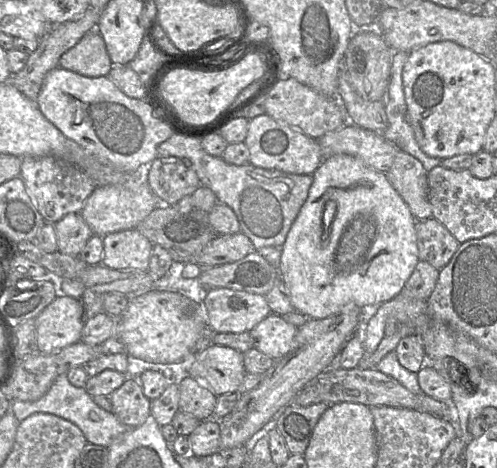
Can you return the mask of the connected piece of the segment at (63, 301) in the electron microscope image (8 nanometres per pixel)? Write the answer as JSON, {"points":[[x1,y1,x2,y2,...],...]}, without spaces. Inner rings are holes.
{"points":[[59,294,35,318,37,351,52,354,79,342,85,324,81,299]]}

